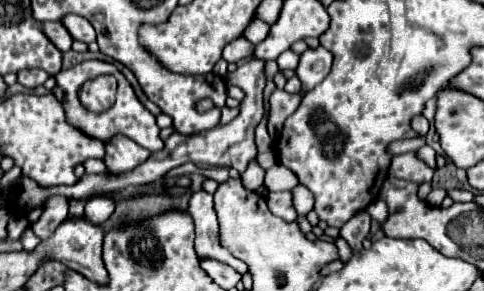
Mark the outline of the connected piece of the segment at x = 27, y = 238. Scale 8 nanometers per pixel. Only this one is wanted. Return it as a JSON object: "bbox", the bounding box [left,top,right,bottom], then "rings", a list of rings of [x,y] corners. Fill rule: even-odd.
{"bbox":[20,226,41,252],"rings":[[[27,226],[23,231],[20,236],[20,240],[22,242],[23,249],[27,250],[28,252],[34,250],[41,242],[41,240],[37,236],[35,236],[30,226]]]}

